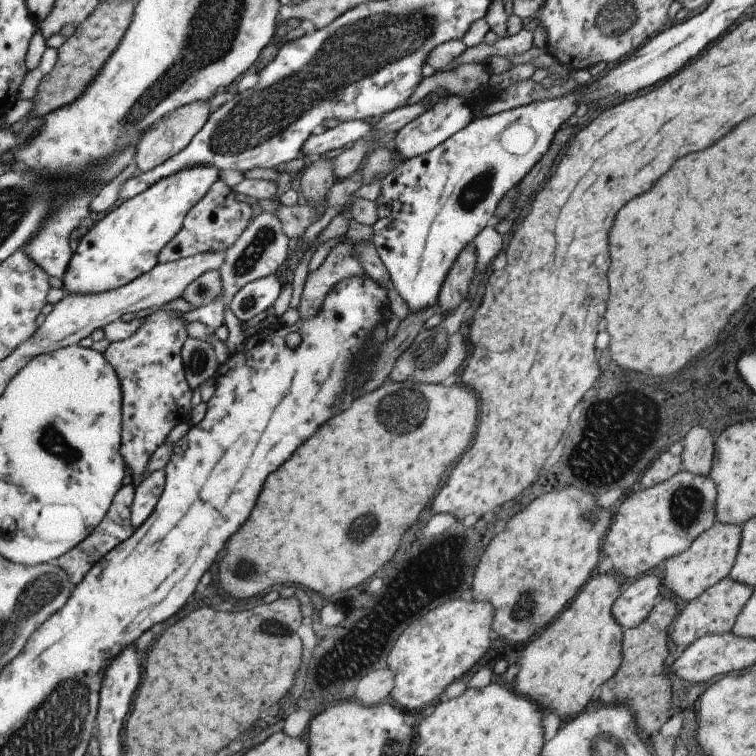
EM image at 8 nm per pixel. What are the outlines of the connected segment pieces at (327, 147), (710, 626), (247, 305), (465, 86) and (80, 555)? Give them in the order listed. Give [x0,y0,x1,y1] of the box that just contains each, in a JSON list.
[[300,120,371,158],[669,577,752,648],[229,275,281,323],[405,63,489,105],[57,484,134,587]]

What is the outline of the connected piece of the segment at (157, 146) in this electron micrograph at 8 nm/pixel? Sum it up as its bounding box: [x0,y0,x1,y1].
[132,100,209,173]

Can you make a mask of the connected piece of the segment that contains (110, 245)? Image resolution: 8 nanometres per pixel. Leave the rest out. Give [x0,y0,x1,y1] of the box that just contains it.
[60,167,218,295]

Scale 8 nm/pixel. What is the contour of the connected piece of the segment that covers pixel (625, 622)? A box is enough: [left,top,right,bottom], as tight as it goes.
[610,573,660,627]

